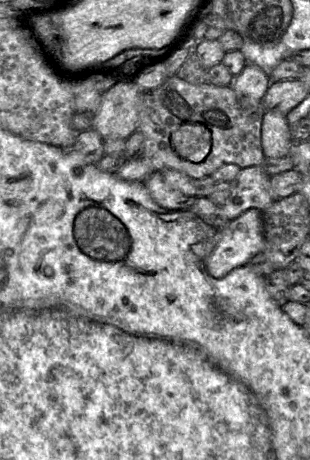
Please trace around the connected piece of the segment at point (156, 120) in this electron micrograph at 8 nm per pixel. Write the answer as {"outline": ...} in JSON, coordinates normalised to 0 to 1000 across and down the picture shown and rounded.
{"outline":[[[568,161],[545,165],[516,187],[461,200],[442,276],[465,298],[452,343],[494,372],[571,370],[619,389],[681,383],[726,357],[758,357],[777,367],[842,361],[855,348],[845,322],[855,246],[845,224],[784,235],[745,187],[616,183]]]}

